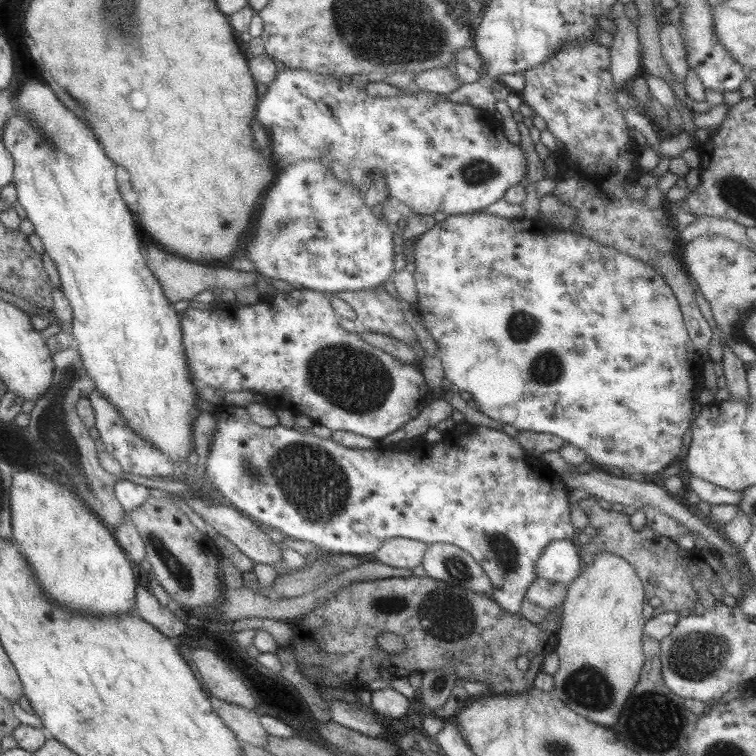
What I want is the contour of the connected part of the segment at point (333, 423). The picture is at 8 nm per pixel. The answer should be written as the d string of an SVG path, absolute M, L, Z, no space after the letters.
M291 289L289 292L277 291L273 296L269 296L269 302L259 302L250 306L238 306L237 304L228 304L220 301L212 303L208 310L198 310L197 308L188 307L180 319L181 325L181 343L183 343L183 351L185 351L185 359L187 359L187 368L189 374L195 380L205 382L212 389L221 389L224 392L237 392L239 390L248 390L249 392L261 394L274 407L287 409L293 414L305 414L309 416L313 424L325 426L329 430L346 430L353 434L360 434L373 441L380 441L387 434L395 432L401 428L406 422L415 418L424 406L427 406L433 398L433 393L429 391L429 387L425 385L425 379L421 374L419 367L402 363L394 356L383 352L379 347L375 347L367 342L363 342L361 337L355 332L347 332L343 327L339 326L339 320L355 320L355 312L343 300L340 300L337 293L321 293L317 290L309 289Z

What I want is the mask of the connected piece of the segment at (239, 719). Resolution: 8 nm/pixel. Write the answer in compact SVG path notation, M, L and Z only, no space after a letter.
M209 697L211 709L215 715L233 732L235 738L241 743L253 744L261 747L267 742L267 732L259 723L259 715L254 711L231 705L229 702Z

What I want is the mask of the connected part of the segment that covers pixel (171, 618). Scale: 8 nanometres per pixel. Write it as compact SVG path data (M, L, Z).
M139 584L135 586L135 606L131 612L170 639L178 640L185 630L185 623L175 617L167 607L163 608L157 599Z

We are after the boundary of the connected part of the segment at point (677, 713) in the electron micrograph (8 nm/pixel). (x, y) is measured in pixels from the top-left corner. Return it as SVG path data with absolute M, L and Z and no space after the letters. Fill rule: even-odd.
M643 634L641 639L644 664L640 671L640 678L633 688L631 695L624 702L623 712L617 724L611 728L629 750L671 750L671 744L683 744L687 740L685 726L688 718L683 708L683 698L672 694L666 687L660 674L660 642ZM671 712L671 720L667 714ZM667 732L667 736L661 736Z

